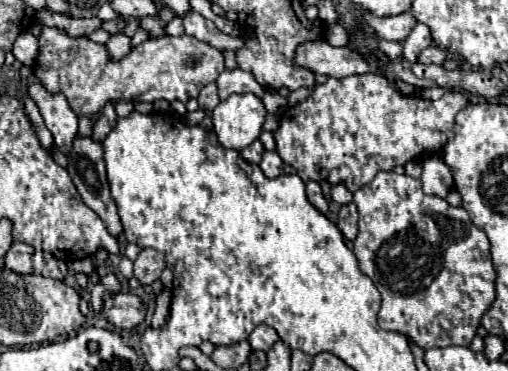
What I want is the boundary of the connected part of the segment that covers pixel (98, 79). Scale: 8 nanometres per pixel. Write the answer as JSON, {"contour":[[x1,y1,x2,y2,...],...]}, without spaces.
{"contour":[[44,26,38,42,40,50,34,64,36,78,50,92,62,92,76,114,86,114,92,120,100,114,106,102,116,102,120,98,132,102,154,102,162,98,168,102,180,100,186,104,190,98,198,96,202,86,216,82,216,78,226,70,220,50,188,34,178,38,150,38,130,50,130,54,120,62,108,60,102,44,94,44,88,38,70,38,58,28]]}

